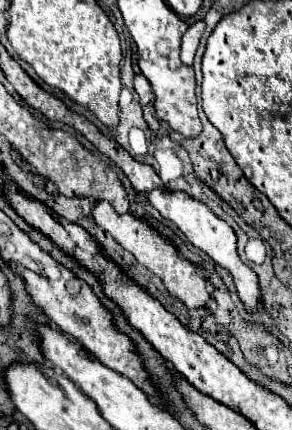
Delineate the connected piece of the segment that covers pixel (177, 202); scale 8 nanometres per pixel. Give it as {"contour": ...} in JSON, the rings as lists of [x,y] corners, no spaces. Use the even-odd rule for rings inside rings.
{"contour":[[[152,190],[146,194],[148,202],[168,220],[172,220],[182,232],[184,236],[190,240],[192,246],[204,250],[216,264],[224,266],[232,276],[234,276],[234,284],[236,284],[236,290],[238,290],[238,296],[240,300],[244,302],[244,306],[248,310],[256,308],[260,304],[260,290],[258,290],[258,278],[256,274],[238,258],[238,252],[236,252],[236,234],[234,230],[222,220],[218,218],[210,208],[208,204],[204,204],[202,200],[196,200],[192,198],[190,194],[182,192],[182,190]]]}

